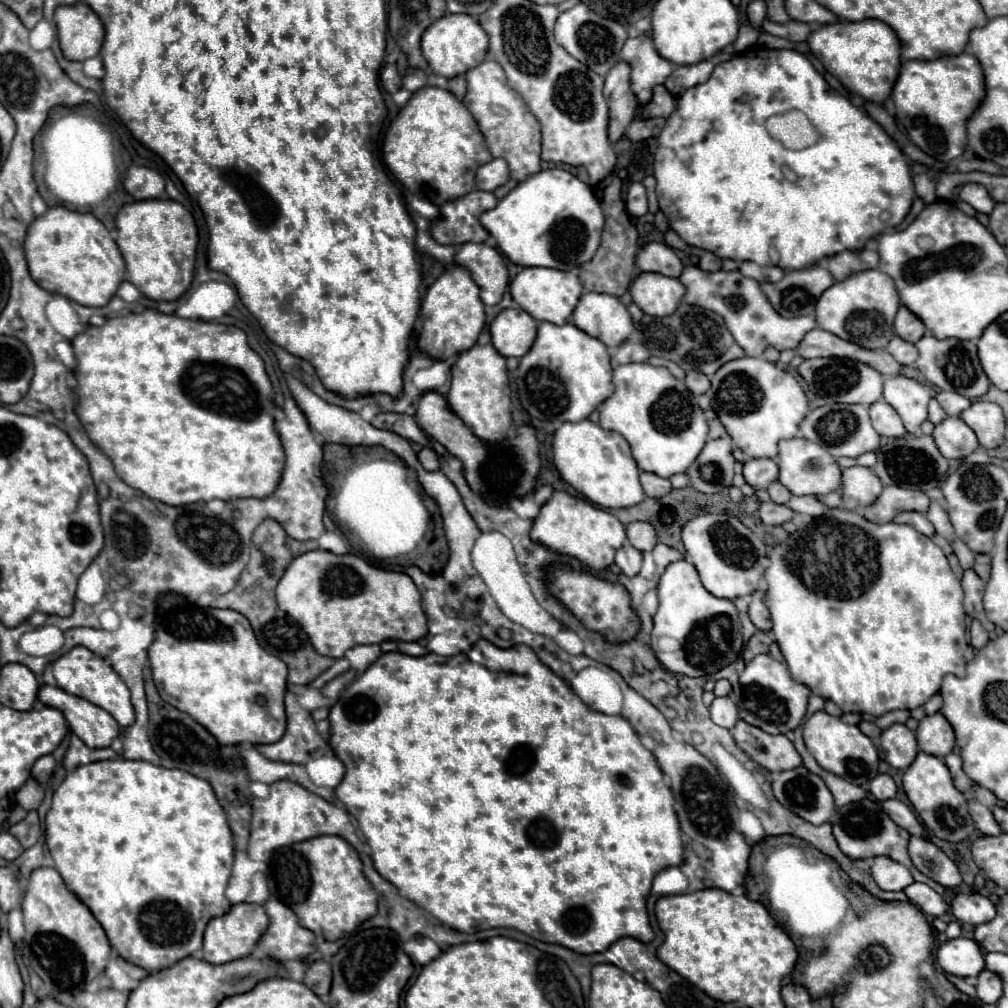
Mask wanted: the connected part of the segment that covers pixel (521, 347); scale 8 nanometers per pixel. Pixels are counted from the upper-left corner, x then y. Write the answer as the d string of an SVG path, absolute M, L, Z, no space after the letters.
M503 309L489 325L491 343L503 357L523 357L535 341L537 321L523 309Z

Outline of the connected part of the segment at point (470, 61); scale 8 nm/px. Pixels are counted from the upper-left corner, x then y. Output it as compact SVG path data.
M449 13L433 21L425 29L421 37L421 51L433 73L451 79L451 77L463 75L465 71L475 67L475 63L481 63L487 57L487 33L483 31L483 27L479 27L475 17Z

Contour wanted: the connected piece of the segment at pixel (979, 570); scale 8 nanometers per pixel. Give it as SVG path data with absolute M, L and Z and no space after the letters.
M977 555L973 569L975 569L975 573L977 573L983 581L987 581L987 579L989 579L989 573L991 573L991 557L989 557L989 555Z

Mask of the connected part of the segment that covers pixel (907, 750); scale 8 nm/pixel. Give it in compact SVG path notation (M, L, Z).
M891 725L881 733L881 749L885 751L885 761L891 767L907 769L917 755L915 733L905 725Z

